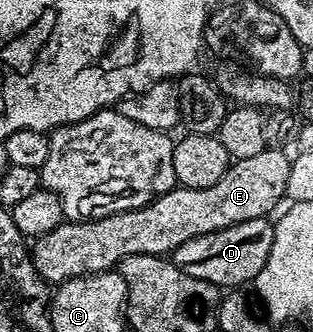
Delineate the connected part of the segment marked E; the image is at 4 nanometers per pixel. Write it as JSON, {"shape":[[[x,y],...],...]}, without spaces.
{"shape":[[[268,147],[261,151],[261,155],[232,160],[225,175],[221,175],[213,187],[201,190],[176,187],[154,197],[147,205],[126,209],[96,221],[64,220],[62,225],[34,242],[29,256],[44,281],[58,283],[83,277],[86,273],[114,270],[129,255],[157,257],[174,254],[181,243],[197,235],[209,235],[249,219],[267,217],[271,212],[274,214],[280,208],[279,200],[282,202],[287,192],[290,166],[291,157],[288,154]]]}

